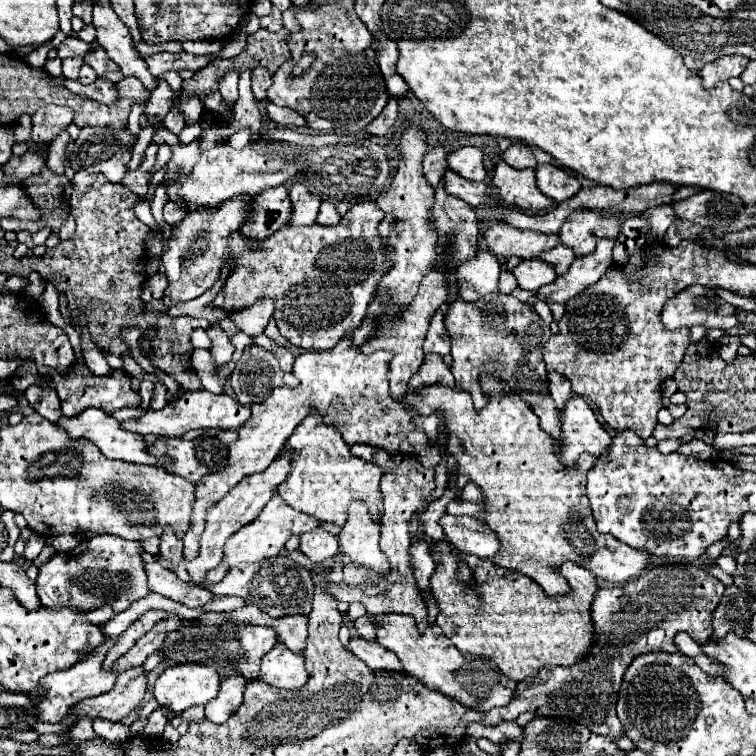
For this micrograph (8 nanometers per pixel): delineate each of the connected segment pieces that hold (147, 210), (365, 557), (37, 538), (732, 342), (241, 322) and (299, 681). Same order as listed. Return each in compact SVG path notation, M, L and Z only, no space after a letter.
M141 200L141 202L137 204L135 214L137 214L137 218L139 218L141 222L145 222L149 228L155 230L155 220L153 220L153 216L151 216L151 206L149 206L145 200Z
M351 502L347 524L339 534L339 544L347 560L361 562L377 574L389 572L387 556L379 548L379 524L371 518L365 502Z
M32 532L29 539L26 541L23 557L33 561L42 551L44 547L44 536Z
M735 334L735 336L723 336L723 338L719 338L719 342L717 342L717 350L719 350L721 358L723 358L727 364L731 364L731 362L735 360L739 346L741 346L741 336L739 336L739 334Z
M259 300L259 302L255 302L253 306L249 306L249 308L243 308L243 310L239 310L239 312L233 312L233 314L229 314L229 318L235 322L235 326L241 330L241 332L245 332L245 334L249 334L249 336L257 336L257 334L263 334L263 330L265 330L265 326L267 326L267 322L269 322L269 318L273 316L273 300Z
M277 644L261 660L259 680L283 690L301 688L309 680L309 674L303 664L303 654L291 652L287 646Z

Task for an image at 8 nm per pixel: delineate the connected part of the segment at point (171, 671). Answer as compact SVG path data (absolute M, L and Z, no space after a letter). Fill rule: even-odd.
M177 664L167 668L155 682L153 694L159 704L173 712L183 712L189 706L205 706L219 692L219 674L203 664Z

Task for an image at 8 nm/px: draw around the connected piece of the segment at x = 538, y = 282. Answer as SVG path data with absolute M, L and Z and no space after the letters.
M531 258L531 260L523 260L515 270L513 276L517 278L517 284L529 292L537 292L541 286L549 284L555 280L557 274L553 274L553 268L549 268L547 264L541 264L541 260Z

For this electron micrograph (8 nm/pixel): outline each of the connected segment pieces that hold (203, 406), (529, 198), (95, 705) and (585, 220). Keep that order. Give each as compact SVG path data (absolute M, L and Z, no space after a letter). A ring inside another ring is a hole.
M195 390L195 392L183 392L175 404L167 404L163 410L155 412L155 410L147 410L143 416L139 418L131 418L127 422L121 424L123 430L135 432L135 434L155 434L155 436L181 436L183 432L195 430L195 428L207 428L207 430L237 430L241 428L241 424L245 424L245 420L249 420L251 416L251 408L239 404L237 400L233 400L227 394L211 394L207 390Z
M501 160L495 170L491 184L495 186L495 196L503 208L521 208L529 212L549 210L553 200L549 200L535 184L535 170L511 168L505 160Z
M135 666L121 672L115 680L113 690L109 690L107 694L75 704L73 714L77 716L77 720L87 716L91 720L103 718L109 722L121 722L141 704L145 692L147 692L147 672L141 666Z
M573 212L561 226L561 244L571 248L577 258L589 256L599 238L617 238L623 216L601 216L601 212Z

